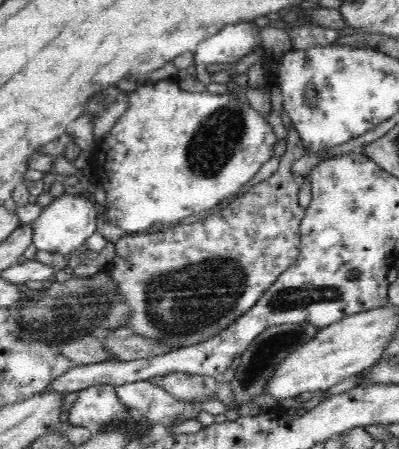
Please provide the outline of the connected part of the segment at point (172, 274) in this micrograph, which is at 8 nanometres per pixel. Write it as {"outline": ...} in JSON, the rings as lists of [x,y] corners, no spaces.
{"outline":[[[293,124],[286,130],[287,150],[281,157],[278,171],[226,208],[194,224],[180,224],[148,234],[126,234],[115,241],[116,254],[111,261],[115,267],[110,273],[113,274],[112,282],[116,282],[118,292],[124,295],[130,309],[124,327],[132,328],[138,335],[156,339],[168,345],[170,350],[204,342],[249,311],[276,283],[278,276],[295,263],[300,252],[300,226],[306,210],[298,204],[301,182],[292,175],[291,168],[294,162],[305,156],[305,147]]]}

